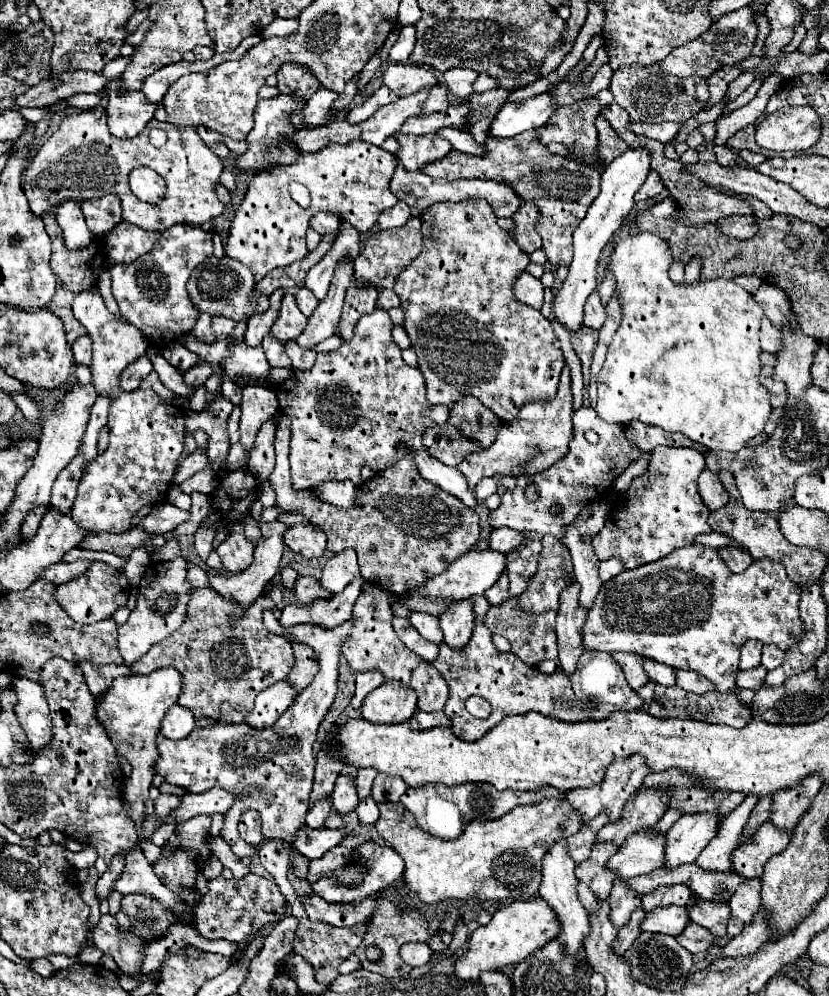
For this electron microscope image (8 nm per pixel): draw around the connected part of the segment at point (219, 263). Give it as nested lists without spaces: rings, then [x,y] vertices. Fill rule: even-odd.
[[[210,257],[210,259],[206,259],[204,263],[198,265],[194,275],[200,275],[200,277],[190,277],[188,293],[190,293],[192,303],[202,313],[230,315],[234,321],[240,321],[244,317],[260,315],[260,313],[268,311],[268,307],[270,307],[270,297],[268,295],[254,297],[256,279],[254,279],[252,271],[248,267],[244,267],[242,263],[238,263],[236,259],[228,259],[228,257],[216,259],[216,257]]]

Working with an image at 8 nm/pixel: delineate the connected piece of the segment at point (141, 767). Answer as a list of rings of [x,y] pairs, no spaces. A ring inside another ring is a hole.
[[[162,667],[152,671],[150,675],[130,675],[124,679],[116,679],[110,691],[96,701],[96,717],[106,727],[112,745],[122,753],[130,765],[132,775],[124,781],[124,805],[126,813],[132,819],[138,835],[142,851],[150,863],[158,859],[160,847],[152,843],[152,839],[144,837],[144,821],[146,821],[146,799],[148,789],[154,777],[154,761],[156,761],[156,731],[158,731],[158,699],[166,699],[166,687],[182,687],[182,675],[174,671],[174,667]]]

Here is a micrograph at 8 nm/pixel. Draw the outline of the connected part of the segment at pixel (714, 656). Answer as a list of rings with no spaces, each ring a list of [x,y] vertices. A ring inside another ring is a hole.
[[[688,545],[670,555],[640,565],[636,569],[624,569],[614,579],[606,581],[596,597],[594,609],[588,613],[584,625],[584,647],[588,651],[628,651],[642,657],[666,663],[674,669],[692,669],[710,679],[716,691],[734,691],[736,673],[740,661],[740,647],[754,639],[764,645],[774,643],[782,651],[788,651],[802,639],[804,623],[798,613],[800,587],[790,581],[780,561],[760,559],[746,571],[732,573],[718,557],[714,547]]]

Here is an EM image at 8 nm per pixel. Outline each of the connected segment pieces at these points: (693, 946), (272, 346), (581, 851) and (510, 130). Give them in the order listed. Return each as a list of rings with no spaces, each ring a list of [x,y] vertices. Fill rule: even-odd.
[[[690,923],[686,931],[678,935],[676,939],[682,943],[682,947],[686,947],[694,955],[706,953],[714,945],[714,935],[706,927],[700,927],[698,923]]]
[[[266,335],[266,339],[262,341],[262,349],[266,353],[266,359],[272,367],[290,367],[290,359],[284,351],[282,341],[278,341],[274,335]]]
[[[598,815],[598,819],[592,819],[590,823],[586,823],[586,827],[582,827],[582,831],[578,831],[576,835],[572,835],[568,839],[568,853],[574,859],[576,865],[580,865],[584,859],[588,859],[590,849],[594,845],[594,835],[608,823],[606,815]]]
[[[548,93],[536,95],[520,103],[504,103],[496,113],[490,135],[492,137],[514,137],[526,129],[536,129],[552,117]]]

